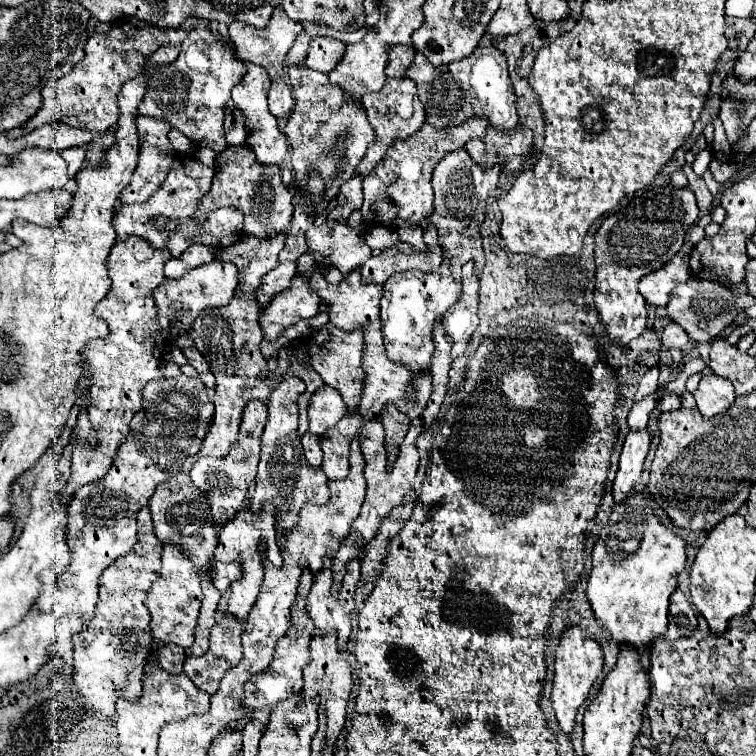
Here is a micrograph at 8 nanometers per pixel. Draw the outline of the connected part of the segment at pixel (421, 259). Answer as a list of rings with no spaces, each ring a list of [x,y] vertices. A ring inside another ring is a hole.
[[[426,225],[426,251],[416,251],[412,245],[396,243],[388,249],[384,249],[378,257],[370,257],[362,269],[362,281],[364,283],[386,283],[386,279],[392,273],[402,273],[408,269],[420,269],[424,273],[440,269],[442,263],[442,247],[438,243],[436,225]]]

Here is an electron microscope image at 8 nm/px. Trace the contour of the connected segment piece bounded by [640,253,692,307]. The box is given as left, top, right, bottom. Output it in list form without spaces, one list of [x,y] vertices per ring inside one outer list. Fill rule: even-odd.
[[[678,253],[658,271],[646,275],[640,281],[640,293],[644,293],[646,303],[656,307],[666,307],[672,295],[672,289],[692,277],[690,271],[690,257]]]

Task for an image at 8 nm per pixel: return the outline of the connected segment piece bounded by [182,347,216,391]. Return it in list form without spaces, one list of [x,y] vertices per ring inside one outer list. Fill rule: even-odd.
[[[188,347],[188,349],[182,349],[184,351],[184,355],[186,355],[186,359],[188,359],[188,363],[198,371],[198,375],[200,375],[200,379],[204,381],[204,385],[210,389],[210,391],[214,391],[214,385],[216,385],[216,379],[212,377],[212,371],[210,371],[210,365],[208,365],[208,361],[200,355],[200,351],[196,351],[196,347]]]

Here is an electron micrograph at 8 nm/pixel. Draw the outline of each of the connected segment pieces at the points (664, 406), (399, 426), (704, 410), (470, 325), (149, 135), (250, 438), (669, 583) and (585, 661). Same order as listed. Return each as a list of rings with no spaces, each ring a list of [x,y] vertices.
[[[677,395],[665,396],[660,400],[650,413],[652,415],[661,414],[664,411],[674,411],[681,408],[680,398]]]
[[[388,405],[382,413],[382,425],[386,431],[386,449],[388,449],[388,463],[394,463],[398,455],[398,447],[404,441],[404,435],[408,433],[410,419],[400,413],[394,405]]]
[[[704,375],[698,389],[694,391],[698,411],[706,419],[728,411],[734,405],[734,397],[736,395],[734,395],[732,383],[716,375]]]
[[[466,263],[462,267],[462,295],[442,317],[444,331],[454,341],[452,357],[460,357],[466,351],[468,341],[478,325],[478,291],[480,285],[478,277],[474,275],[474,263]]]
[[[138,117],[140,131],[140,161],[132,175],[132,183],[120,195],[120,203],[146,201],[156,189],[160,189],[168,163],[174,159],[174,147],[168,141],[170,125],[152,117]]]
[[[260,399],[248,401],[248,405],[244,407],[242,423],[240,423],[240,441],[236,443],[236,447],[232,447],[228,457],[224,457],[224,459],[206,457],[206,459],[200,459],[192,467],[192,481],[196,487],[202,487],[204,481],[214,481],[212,489],[208,489],[204,495],[212,505],[216,525],[226,521],[228,517],[234,517],[238,513],[238,509],[242,509],[244,501],[250,495],[250,487],[256,479],[256,467],[258,467],[258,455],[260,455],[260,437],[262,437],[266,421],[268,421],[268,407]]]
[[[640,483],[630,491],[630,497],[626,497],[622,503],[614,507],[592,551],[594,567],[592,567],[592,575],[590,575],[588,591],[586,591],[598,623],[602,623],[612,633],[614,639],[618,639],[620,643],[630,643],[636,649],[642,649],[654,637],[666,633],[668,599],[676,591],[678,575],[682,573],[686,565],[686,541],[680,535],[672,533],[668,527],[664,527],[664,523],[652,511],[652,501],[654,499],[648,493],[648,485]]]
[[[570,627],[560,639],[560,647],[556,651],[556,677],[554,677],[554,689],[552,689],[552,707],[556,711],[556,719],[562,727],[562,731],[570,737],[576,725],[576,713],[580,705],[586,701],[596,677],[602,671],[602,647],[592,641],[582,629]]]

